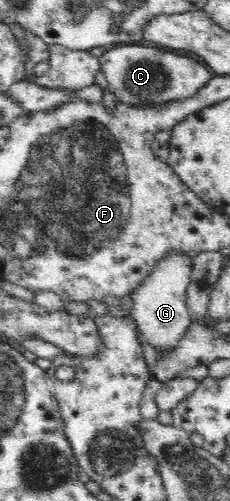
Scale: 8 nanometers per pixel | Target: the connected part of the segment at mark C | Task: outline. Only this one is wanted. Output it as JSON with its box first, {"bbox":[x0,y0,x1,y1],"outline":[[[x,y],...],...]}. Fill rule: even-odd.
{"bbox":[99,45,213,109],"outline":[[[114,45],[113,49],[100,55],[99,61],[108,82],[107,89],[120,103],[140,109],[164,107],[164,103],[190,99],[213,79],[202,63],[144,45]]]}

